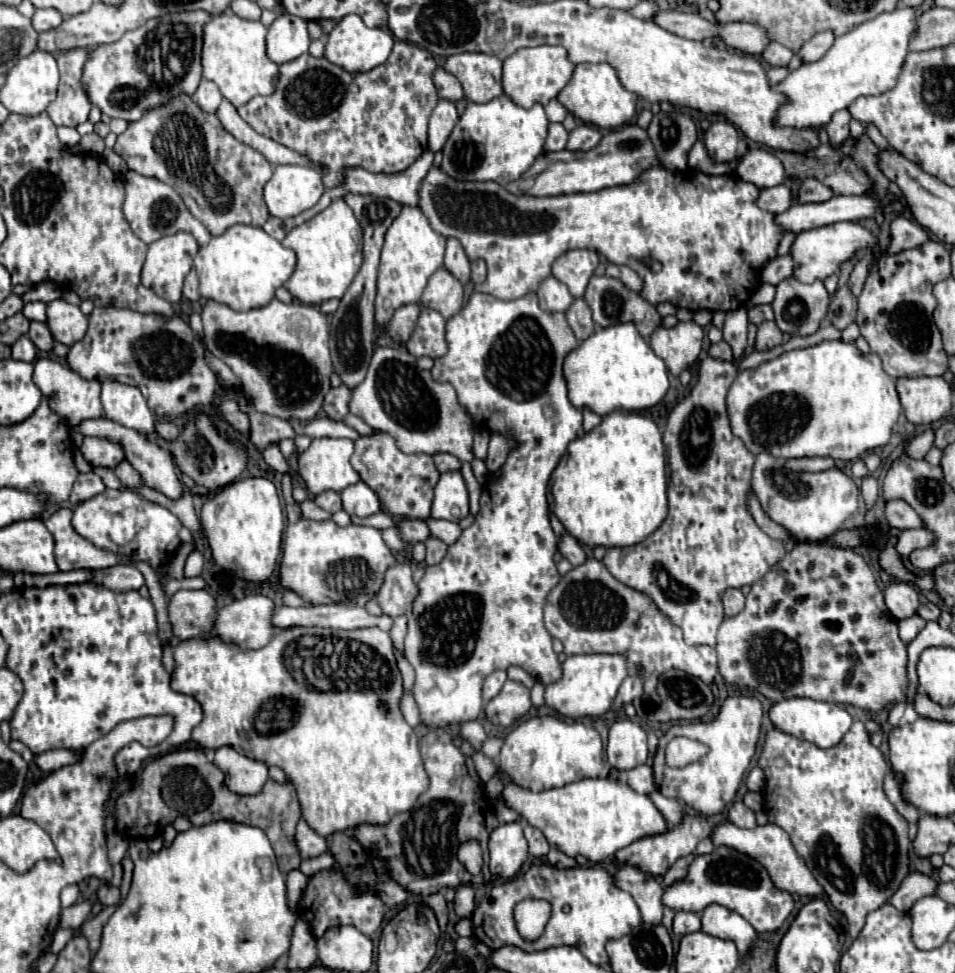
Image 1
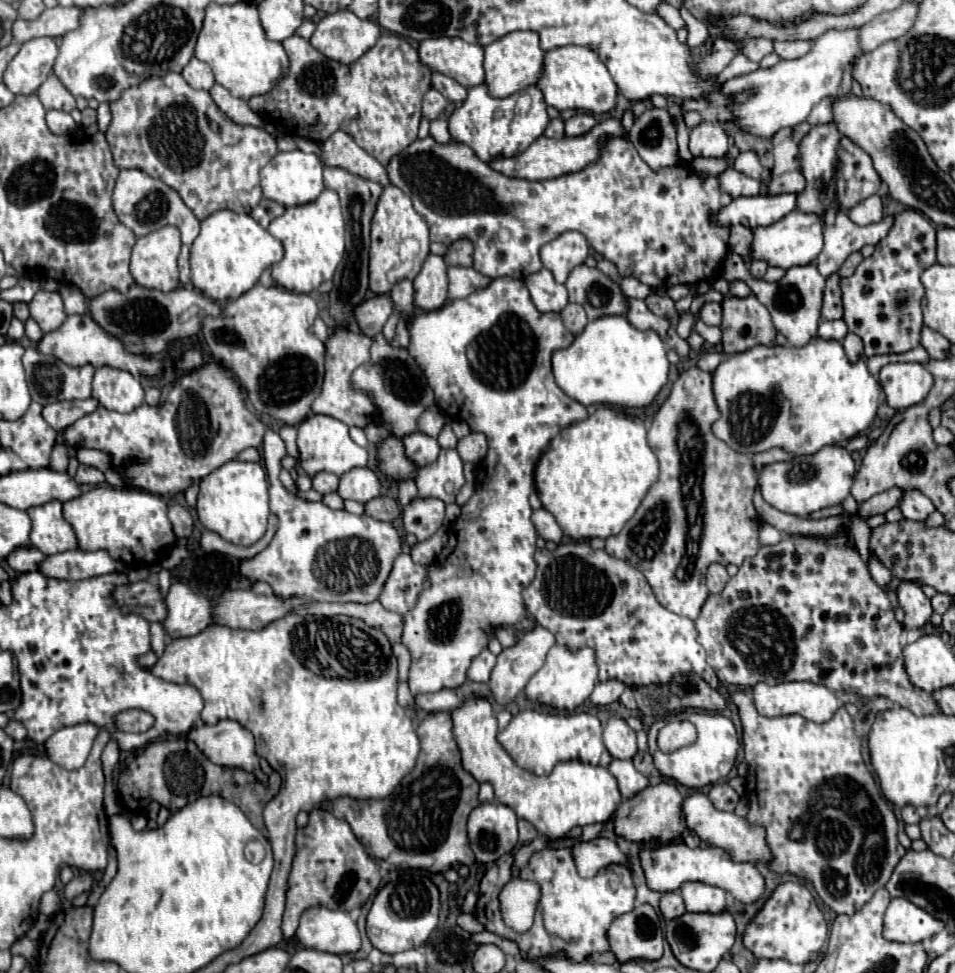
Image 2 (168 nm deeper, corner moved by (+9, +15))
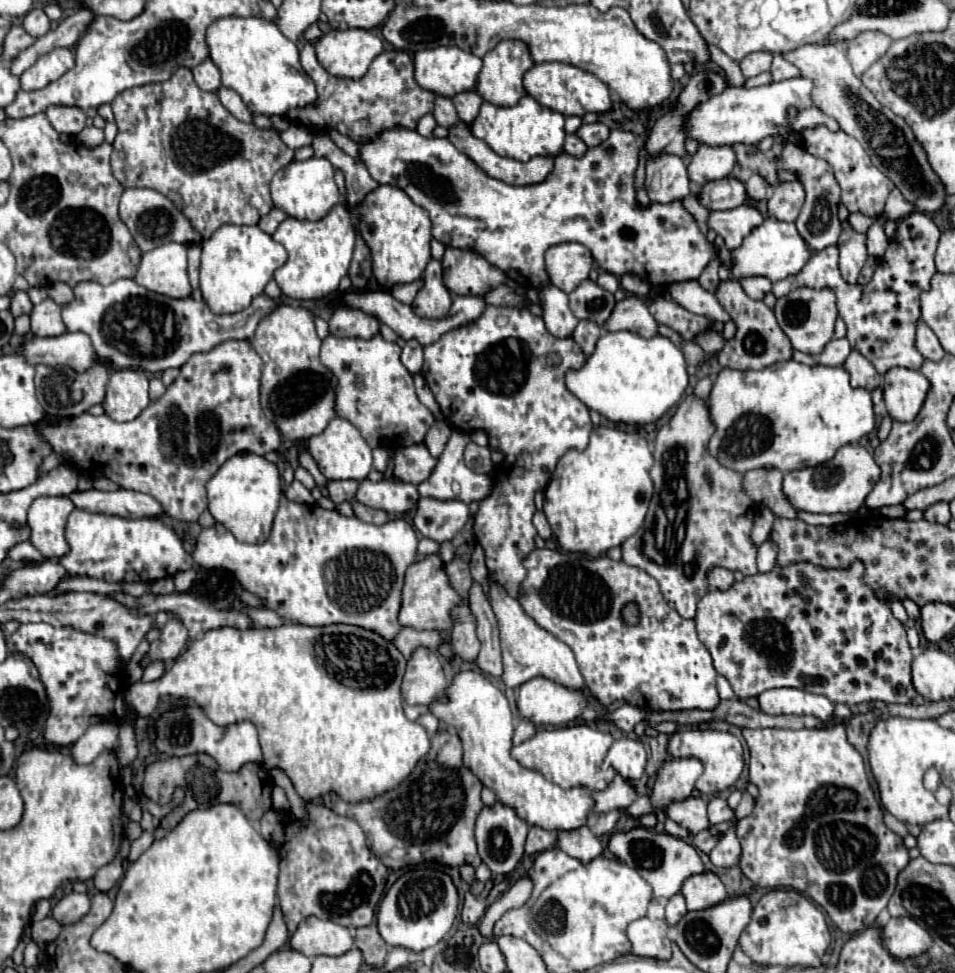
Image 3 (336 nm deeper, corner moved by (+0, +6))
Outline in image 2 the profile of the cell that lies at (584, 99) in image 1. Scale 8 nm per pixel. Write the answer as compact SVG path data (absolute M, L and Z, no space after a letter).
M557 47L545 53L545 69L537 81L543 101L559 111L583 109L591 113L607 113L617 103L617 85L597 53L587 47Z

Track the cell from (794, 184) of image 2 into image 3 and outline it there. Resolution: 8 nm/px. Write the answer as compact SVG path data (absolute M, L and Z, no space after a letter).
M780 182L768 200L768 214L776 220L794 222L802 210L804 198L806 196L800 182Z

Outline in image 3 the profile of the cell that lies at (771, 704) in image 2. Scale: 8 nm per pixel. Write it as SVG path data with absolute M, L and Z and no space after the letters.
M776 688L766 690L758 696L762 712L770 716L778 714L798 714L798 716L816 716L822 722L834 720L834 702L826 696L810 694L798 688Z

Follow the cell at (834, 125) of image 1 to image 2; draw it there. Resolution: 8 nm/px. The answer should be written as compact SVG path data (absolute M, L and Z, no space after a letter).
M827 123L827 125L811 127L809 135L799 143L799 169L801 169L807 185L797 197L797 209L803 213L815 213L821 217L821 221L825 219L825 213L835 203L835 183L833 183L835 167L833 167L833 163L837 159L835 149L839 145L839 139L841 139L841 133L837 131L837 125Z

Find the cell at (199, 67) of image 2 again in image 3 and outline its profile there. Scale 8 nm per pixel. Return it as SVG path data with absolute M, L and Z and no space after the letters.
M206 58L202 64L192 68L192 74L194 74L194 82L202 90L216 92L222 86L222 82L220 82L220 70L216 68L216 64L210 58Z

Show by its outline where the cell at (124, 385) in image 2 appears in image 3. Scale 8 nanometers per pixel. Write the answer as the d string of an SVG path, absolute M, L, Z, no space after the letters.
M114 370L110 374L102 406L112 420L134 420L148 404L148 378L144 374L138 370Z

